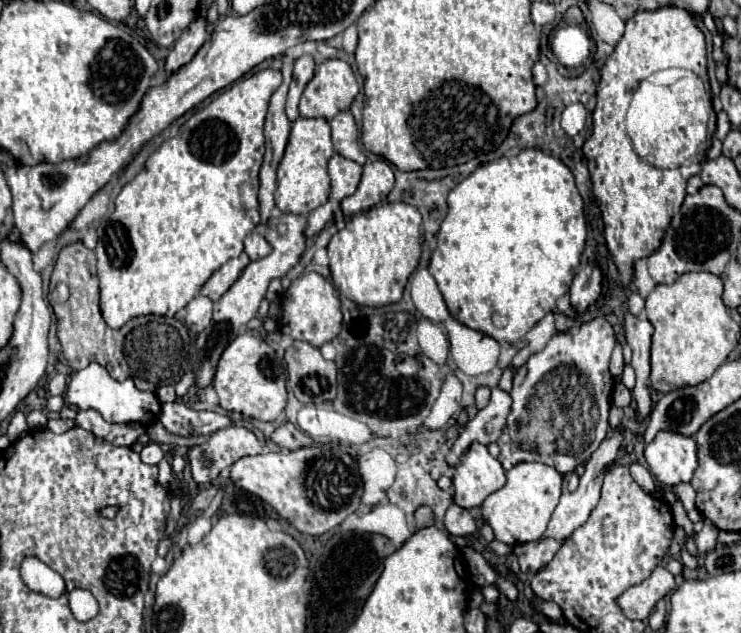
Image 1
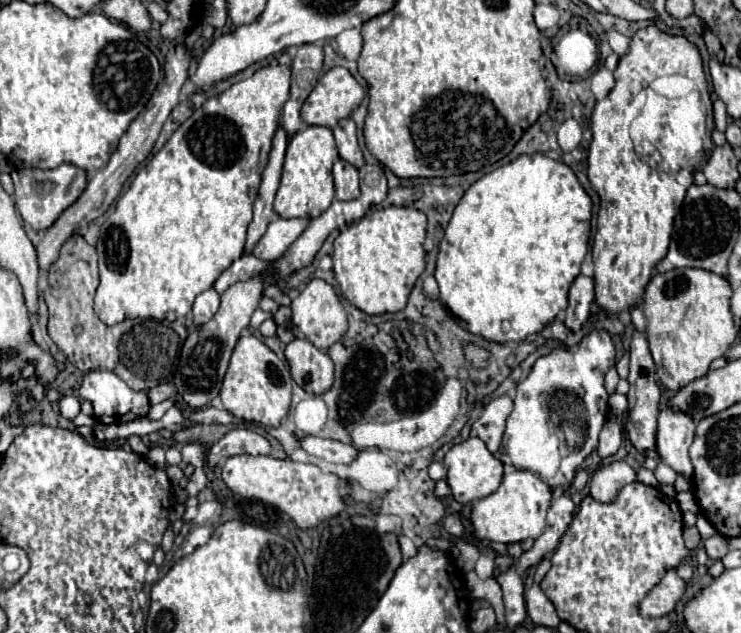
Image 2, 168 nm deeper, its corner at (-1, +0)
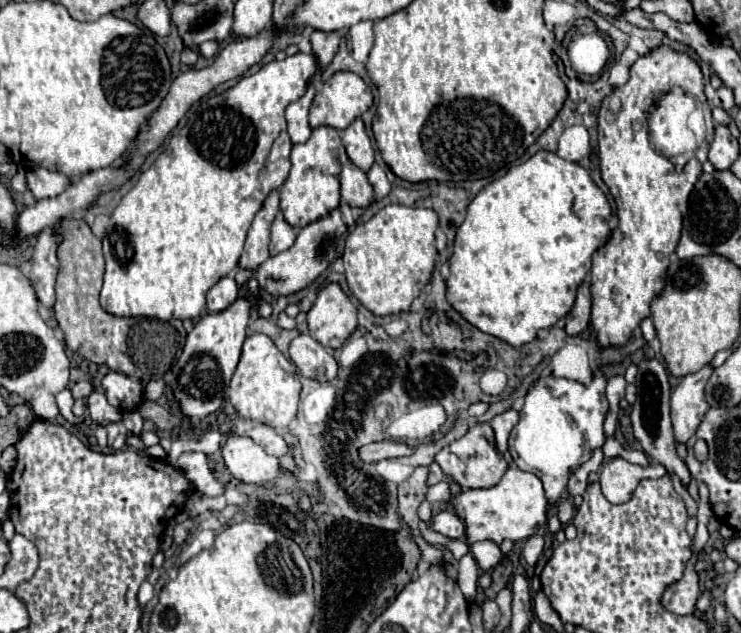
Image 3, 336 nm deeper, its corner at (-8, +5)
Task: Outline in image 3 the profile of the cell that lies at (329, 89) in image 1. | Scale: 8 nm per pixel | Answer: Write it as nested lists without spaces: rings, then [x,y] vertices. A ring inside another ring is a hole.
[[[338,71],[328,81],[322,83],[320,91],[316,93],[312,107],[310,107],[310,127],[330,125],[334,129],[346,129],[356,117],[360,117],[372,105],[372,89],[352,71]]]

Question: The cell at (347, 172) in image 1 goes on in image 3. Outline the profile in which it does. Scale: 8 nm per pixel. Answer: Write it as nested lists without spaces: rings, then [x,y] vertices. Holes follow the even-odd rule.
[[[346,163],[340,173],[340,194],[342,203],[350,207],[368,207],[372,199],[372,185],[362,169],[354,163]]]

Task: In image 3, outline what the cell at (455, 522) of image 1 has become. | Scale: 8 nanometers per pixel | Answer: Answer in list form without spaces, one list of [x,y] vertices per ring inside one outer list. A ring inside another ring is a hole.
[[[452,511],[438,513],[432,519],[432,527],[434,527],[434,531],[438,531],[438,533],[450,537],[450,539],[464,539],[466,537],[466,529],[464,529],[462,519]]]

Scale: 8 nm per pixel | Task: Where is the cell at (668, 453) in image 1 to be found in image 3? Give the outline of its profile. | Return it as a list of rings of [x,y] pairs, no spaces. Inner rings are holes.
[[[706,365],[696,373],[686,375],[672,393],[672,427],[676,443],[686,443],[698,429],[702,417],[708,411],[704,401],[704,385],[710,379],[714,367]]]

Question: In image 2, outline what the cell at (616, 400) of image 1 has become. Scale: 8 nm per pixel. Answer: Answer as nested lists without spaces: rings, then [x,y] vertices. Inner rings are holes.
[[[611,394],[611,398],[609,398],[609,408],[611,408],[611,414],[613,416],[623,416],[625,414],[625,410],[627,410],[627,398],[623,396],[623,394]]]

